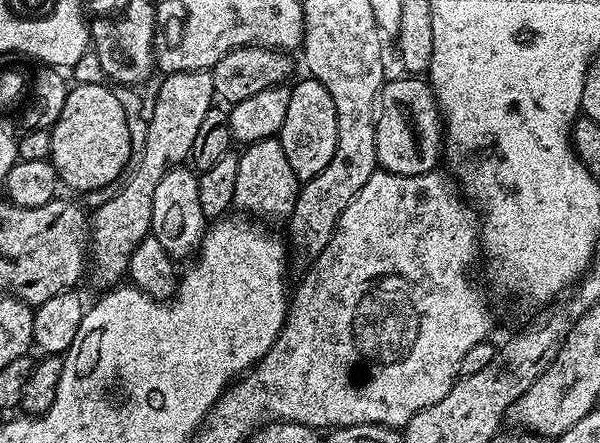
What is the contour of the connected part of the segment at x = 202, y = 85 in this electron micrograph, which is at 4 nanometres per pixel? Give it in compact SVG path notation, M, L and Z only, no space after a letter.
M211 70L174 72L164 74L161 79L156 90L156 103L151 103L147 130L142 137L144 147L141 150L139 147L134 169L127 175L128 183L120 191L117 189L105 205L90 214L90 229L86 234L90 243L90 274L96 277L100 288L111 288L127 275L134 248L149 237L152 228L154 191L168 170L189 161L194 136L198 136L198 128L216 98Z

